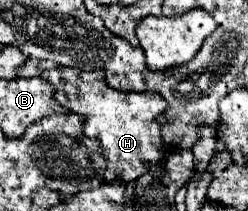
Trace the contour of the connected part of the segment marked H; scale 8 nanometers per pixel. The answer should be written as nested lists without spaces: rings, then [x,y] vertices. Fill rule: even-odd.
[[[55,67],[41,73],[41,77],[55,87],[53,99],[83,117],[83,133],[99,141],[101,153],[107,159],[103,177],[107,181],[135,181],[147,167],[143,163],[157,163],[163,157],[163,139],[159,135],[157,115],[165,111],[165,99],[159,93],[125,93],[105,85],[105,71],[83,71],[75,67]]]

